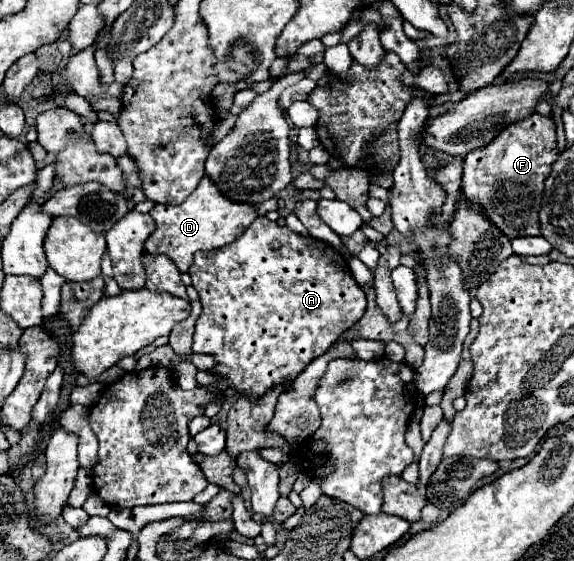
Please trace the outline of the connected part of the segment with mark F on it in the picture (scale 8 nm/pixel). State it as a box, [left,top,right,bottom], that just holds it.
[463,113,557,237]

